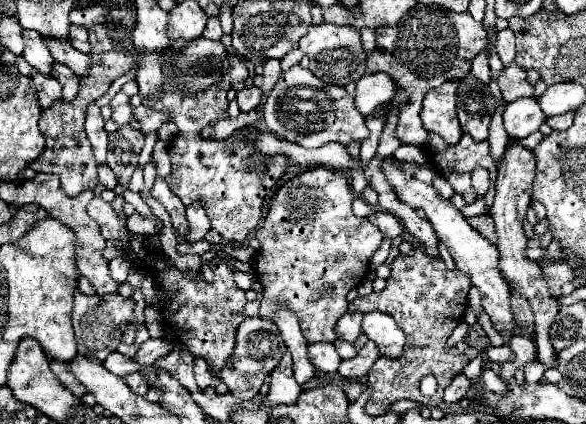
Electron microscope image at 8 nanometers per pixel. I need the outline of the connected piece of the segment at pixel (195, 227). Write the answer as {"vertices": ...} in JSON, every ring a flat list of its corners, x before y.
{"vertices":[[193,202,191,206,187,206,187,222,189,222,189,232,185,236,185,240,189,244,203,240,203,236,211,230,209,226,209,218,205,214,205,210,201,208,199,202]]}

